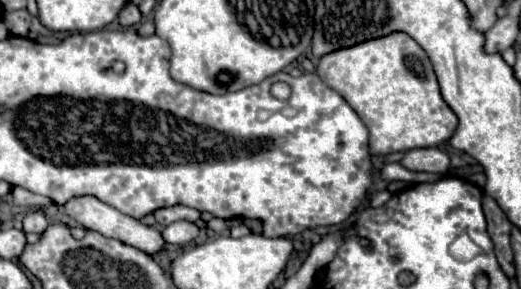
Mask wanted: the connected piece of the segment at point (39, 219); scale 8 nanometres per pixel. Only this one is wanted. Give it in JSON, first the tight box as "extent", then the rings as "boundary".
{"extent":[23,211,49,233],"boundary":[[[31,211],[23,219],[23,231],[25,233],[43,233],[49,227],[43,211]]]}

